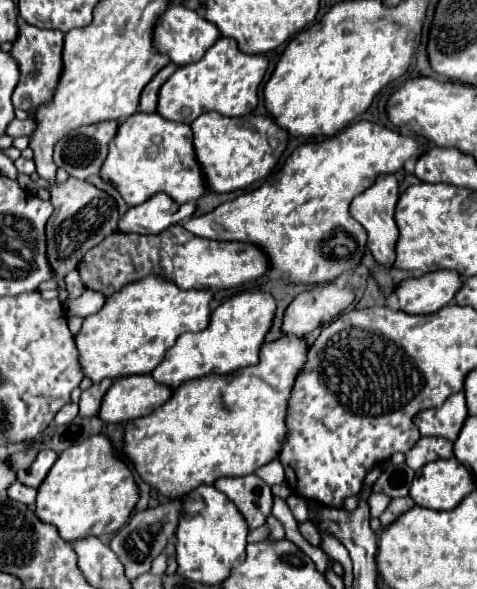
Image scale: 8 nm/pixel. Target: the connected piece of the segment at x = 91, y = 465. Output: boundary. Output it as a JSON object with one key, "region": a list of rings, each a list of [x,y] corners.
{"region":[[[106,434],[90,436],[64,450],[38,488],[36,514],[54,524],[66,542],[118,532],[138,504],[138,484]]]}

